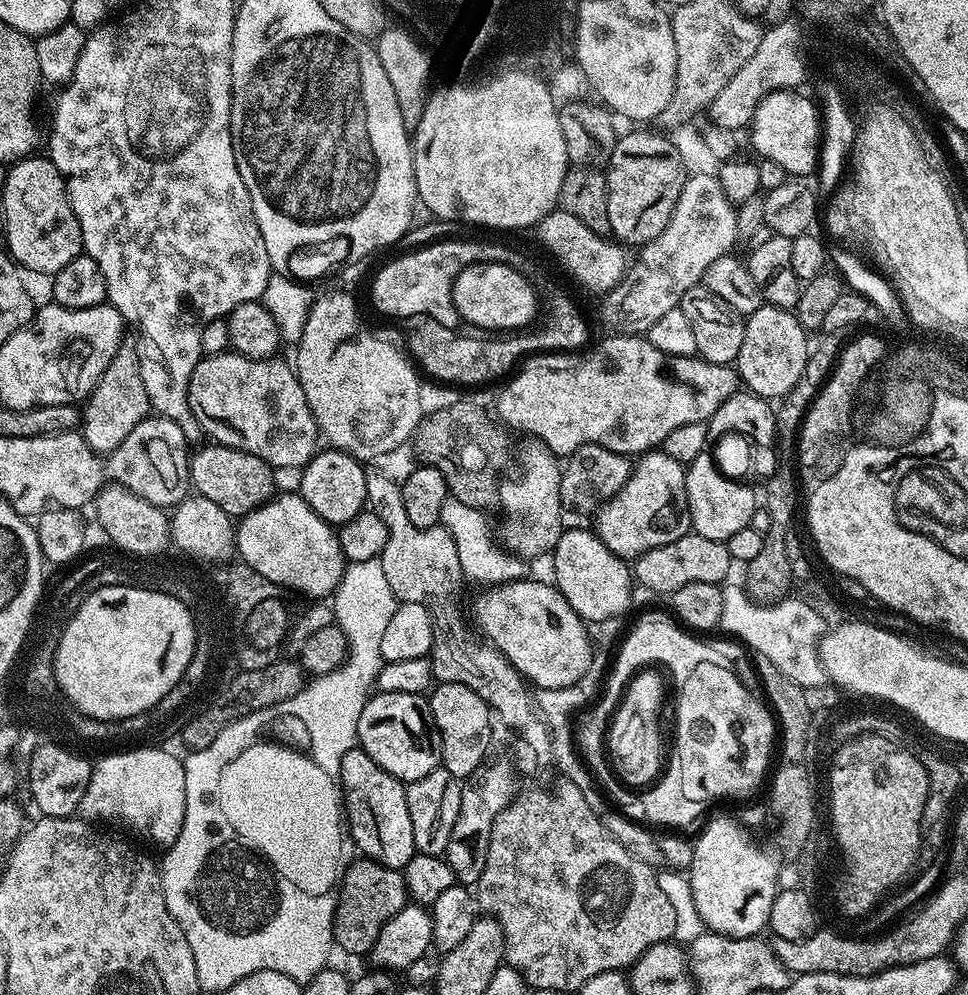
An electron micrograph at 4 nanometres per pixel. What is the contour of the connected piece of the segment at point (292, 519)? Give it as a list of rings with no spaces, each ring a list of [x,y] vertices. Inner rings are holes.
[[[277,494],[239,521],[236,529],[239,559],[268,578],[280,590],[289,588],[308,598],[328,598],[344,577],[346,561],[340,549],[339,535],[298,494]]]

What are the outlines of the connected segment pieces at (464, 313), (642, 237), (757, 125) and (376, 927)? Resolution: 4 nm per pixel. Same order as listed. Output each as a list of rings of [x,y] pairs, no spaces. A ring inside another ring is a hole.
[[[485,262],[472,264],[458,278],[452,287],[452,301],[458,310],[461,321],[466,325],[473,324],[476,328],[508,328],[504,330],[524,330],[533,323],[538,312],[538,293],[533,281],[527,280],[522,274],[508,264]]]
[[[628,132],[617,139],[606,165],[611,235],[621,245],[654,242],[670,222],[686,179],[684,156],[656,132]]]
[[[800,90],[771,92],[762,98],[750,125],[752,148],[760,158],[778,162],[789,177],[808,178],[817,171],[820,151],[821,113],[811,95],[803,96]]]
[[[353,859],[340,880],[336,894],[336,913],[332,919],[332,938],[337,949],[352,956],[367,957],[372,951],[382,926],[394,918],[409,903],[408,887],[404,885],[404,874],[399,868],[388,868],[376,860]]]

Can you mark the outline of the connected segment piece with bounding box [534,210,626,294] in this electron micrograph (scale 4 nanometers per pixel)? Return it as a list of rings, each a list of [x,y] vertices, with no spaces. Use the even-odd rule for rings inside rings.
[[[553,210],[547,216],[541,218],[535,225],[534,233],[540,239],[540,244],[581,284],[592,292],[607,294],[624,276],[626,260],[624,264],[625,249],[615,239],[608,236],[600,236],[590,226],[578,222],[574,214],[563,210]]]

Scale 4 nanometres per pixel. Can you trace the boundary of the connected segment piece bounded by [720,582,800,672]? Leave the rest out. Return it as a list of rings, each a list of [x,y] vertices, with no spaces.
[[[732,583],[723,585],[720,628],[745,640],[752,647],[753,653],[766,655],[778,669],[792,672],[792,644],[800,644],[800,608],[796,608],[796,598],[781,603],[779,607],[757,604],[749,599],[748,593],[739,583]]]

